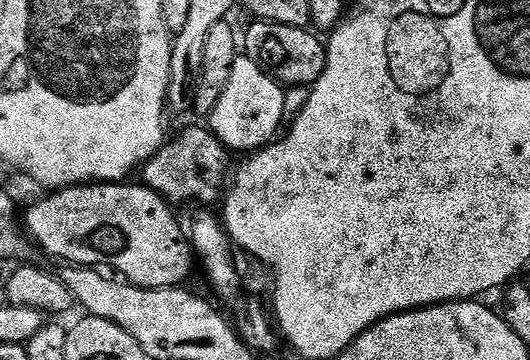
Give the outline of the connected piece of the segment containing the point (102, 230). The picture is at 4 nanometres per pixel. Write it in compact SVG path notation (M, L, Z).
M90 182L45 194L38 204L30 206L26 216L24 213L24 231L40 251L42 248L47 255L54 256L57 260L65 260L61 262L66 265L114 268L109 270L140 288L176 288L184 285L193 268L195 272L195 253L186 229L177 221L177 216L173 213L176 211L168 200L163 199L155 190L146 188L144 183L129 183Z

